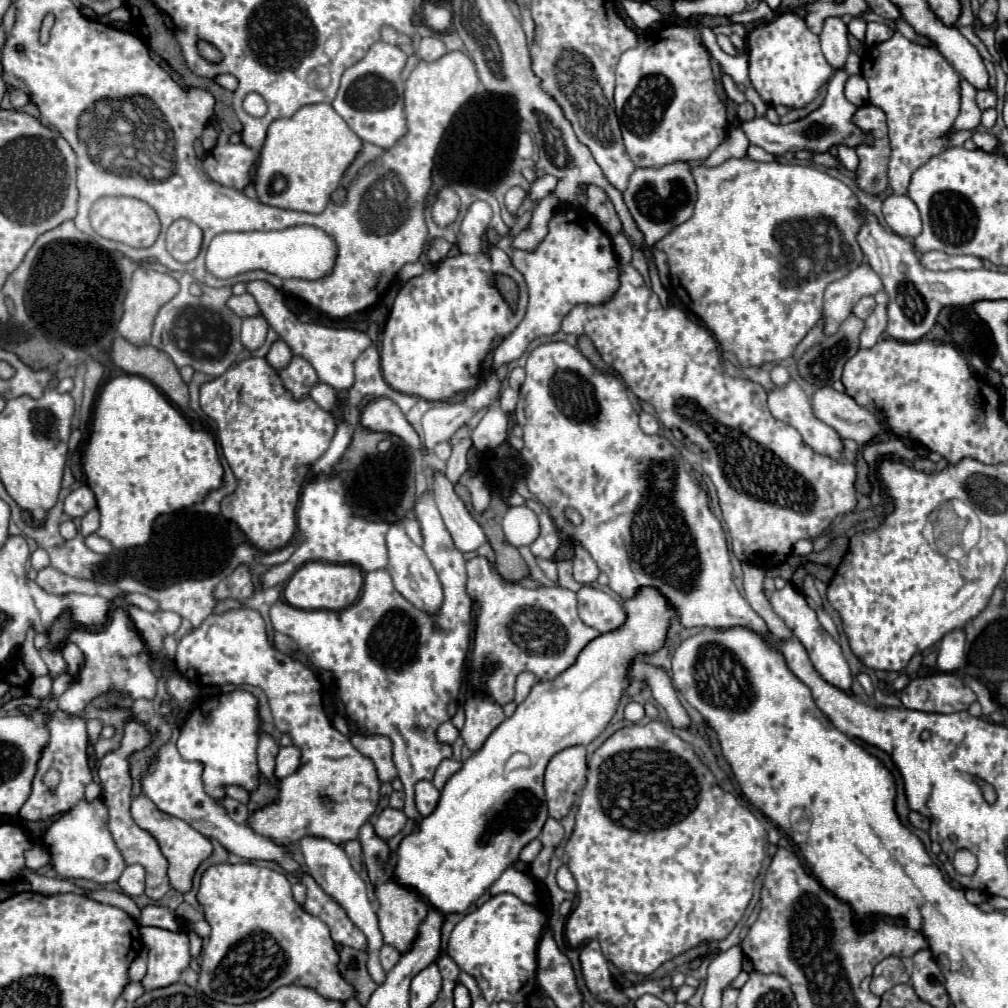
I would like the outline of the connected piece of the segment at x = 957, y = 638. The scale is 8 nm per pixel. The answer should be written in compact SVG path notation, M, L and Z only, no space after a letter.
M958 628L942 638L940 652L938 652L938 668L942 672L952 672L962 666L964 642L966 642L966 632L962 628Z

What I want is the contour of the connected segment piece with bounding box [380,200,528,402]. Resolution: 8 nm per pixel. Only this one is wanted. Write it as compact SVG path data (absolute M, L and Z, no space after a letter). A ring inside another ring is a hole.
M476 200L474 204L470 204L462 220L460 232L458 232L458 242L456 242L458 256L446 258L440 264L426 264L424 274L408 280L398 292L394 306L390 310L390 316L386 320L386 326L384 326L382 350L380 350L382 374L394 390L412 394L412 396L420 396L430 402L448 400L458 392L474 390L480 382L482 362L488 356L492 342L498 338L508 338L514 332L514 328L520 324L520 320L524 318L526 304L528 304L528 292L526 292L522 274L512 266L504 250L498 250L498 248L488 250L488 252L482 250L482 238L486 234L490 218L492 218L492 210L486 202ZM498 274L510 276L516 282L520 290L516 310L510 308L510 304L502 298L502 294L494 286L494 278Z

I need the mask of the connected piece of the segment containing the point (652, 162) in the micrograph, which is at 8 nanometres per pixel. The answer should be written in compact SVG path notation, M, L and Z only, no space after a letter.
M668 26L656 36L642 38L642 42L626 50L616 66L616 114L620 120L626 152L636 166L664 166L676 160L708 158L726 138L726 106L714 88L714 74L710 68L710 52L702 46L696 28Z

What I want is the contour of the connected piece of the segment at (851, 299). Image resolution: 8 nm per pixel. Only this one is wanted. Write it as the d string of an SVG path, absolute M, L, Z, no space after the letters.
M862 262L842 280L832 282L824 294L824 332L834 334L840 322L852 314L852 306L862 296L874 296L880 288L882 280L868 262Z

